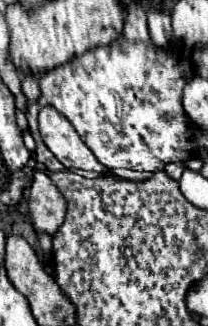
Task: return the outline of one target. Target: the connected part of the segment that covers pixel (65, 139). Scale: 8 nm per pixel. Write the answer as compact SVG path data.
M43 107L39 111L39 133L49 151L67 167L83 171L99 171L105 177L115 177L105 165L101 165L91 149L81 141L75 127L55 107Z

